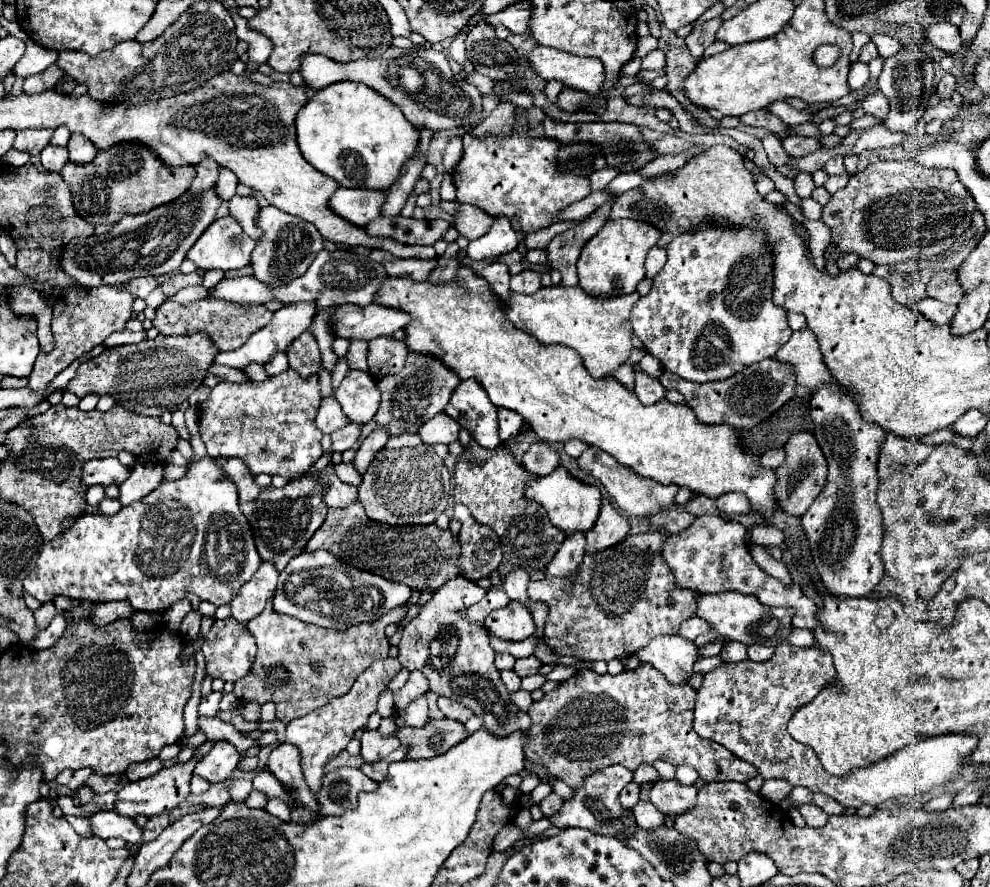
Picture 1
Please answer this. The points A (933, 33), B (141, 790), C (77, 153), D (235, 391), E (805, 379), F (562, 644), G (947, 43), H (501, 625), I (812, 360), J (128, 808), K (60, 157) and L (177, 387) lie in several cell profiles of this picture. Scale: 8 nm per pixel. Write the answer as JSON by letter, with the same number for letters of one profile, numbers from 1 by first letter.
{"A":1,"B":2,"C":3,"D":4,"E":5,"F":6,"G":1,"H":7,"I":5,"J":2,"K":8,"L":9}

